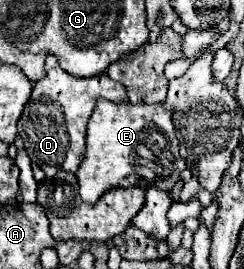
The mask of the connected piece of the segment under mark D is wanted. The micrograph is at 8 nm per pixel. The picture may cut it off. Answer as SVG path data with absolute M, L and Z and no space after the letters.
M54 55L46 57L46 77L34 83L30 101L26 103L18 121L18 133L24 141L26 153L30 161L46 173L46 177L54 177L58 169L68 169L72 173L78 171L80 163L84 161L86 125L94 103L100 97L122 103L126 101L126 87L110 79L106 73L98 77L76 77L64 71Z

